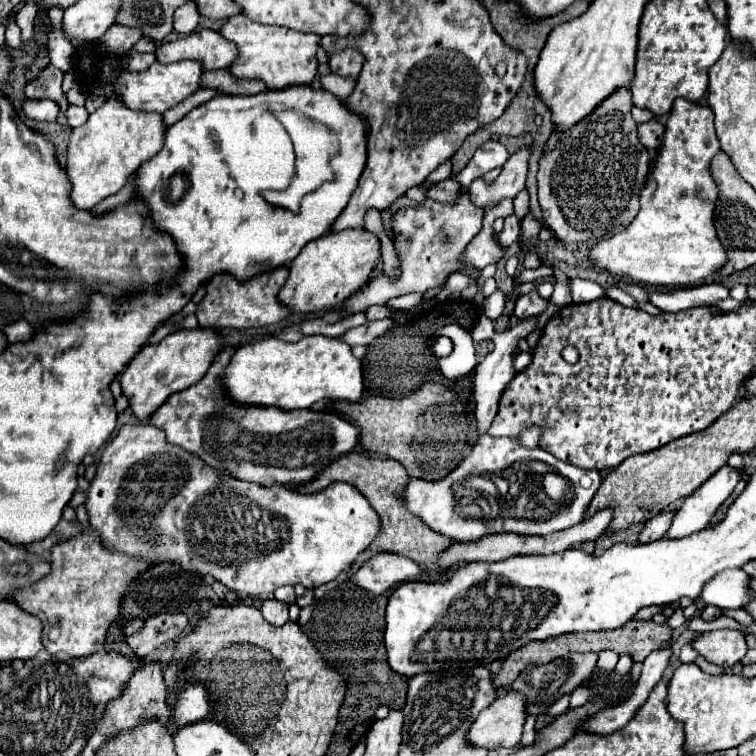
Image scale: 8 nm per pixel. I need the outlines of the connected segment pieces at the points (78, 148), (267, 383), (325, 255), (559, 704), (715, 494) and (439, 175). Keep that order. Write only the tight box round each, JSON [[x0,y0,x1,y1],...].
[[66,96,166,210],[224,336,364,410],[280,228,380,314],[545,695,570,716],[668,464,742,538],[426,160,452,184]]

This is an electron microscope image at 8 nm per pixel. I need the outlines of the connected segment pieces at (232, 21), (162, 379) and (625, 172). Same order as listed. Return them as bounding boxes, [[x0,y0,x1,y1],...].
[[220,14,320,90],[120,328,224,422],[538,86,648,242]]

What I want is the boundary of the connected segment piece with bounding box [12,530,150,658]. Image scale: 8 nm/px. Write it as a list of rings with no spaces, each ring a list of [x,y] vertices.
[[[92,530],[58,544],[50,554],[52,572],[34,586],[12,594],[26,612],[36,614],[44,622],[44,648],[50,654],[68,654],[72,658],[86,658],[104,648],[106,630],[118,616],[120,598],[128,582],[150,568],[148,562],[110,552],[102,548],[100,538]]]

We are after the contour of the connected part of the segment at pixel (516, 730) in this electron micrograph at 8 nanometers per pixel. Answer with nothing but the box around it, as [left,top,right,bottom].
[468,688,524,748]

